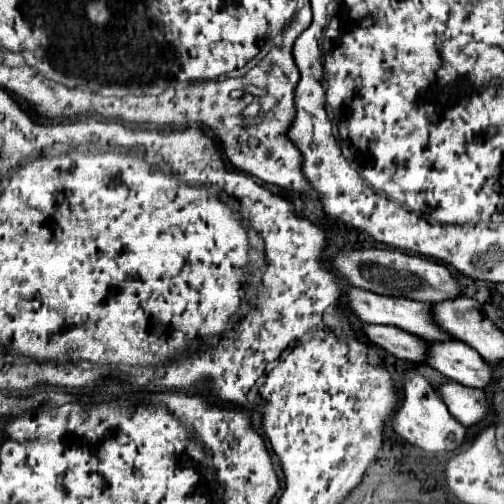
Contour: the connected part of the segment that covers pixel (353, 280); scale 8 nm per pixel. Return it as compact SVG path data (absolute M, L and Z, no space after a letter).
M355 249L355 251L337 251L333 265L347 281L355 287L375 291L379 295L405 297L415 301L447 301L451 297L463 295L459 281L449 273L449 269L437 261L423 259L419 255L401 253L397 249Z

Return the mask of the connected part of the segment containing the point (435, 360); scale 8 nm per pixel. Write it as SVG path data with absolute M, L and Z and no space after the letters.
M451 339L443 343L431 343L427 363L443 373L447 379L465 387L487 387L493 381L493 367L487 365L481 355L463 341Z

